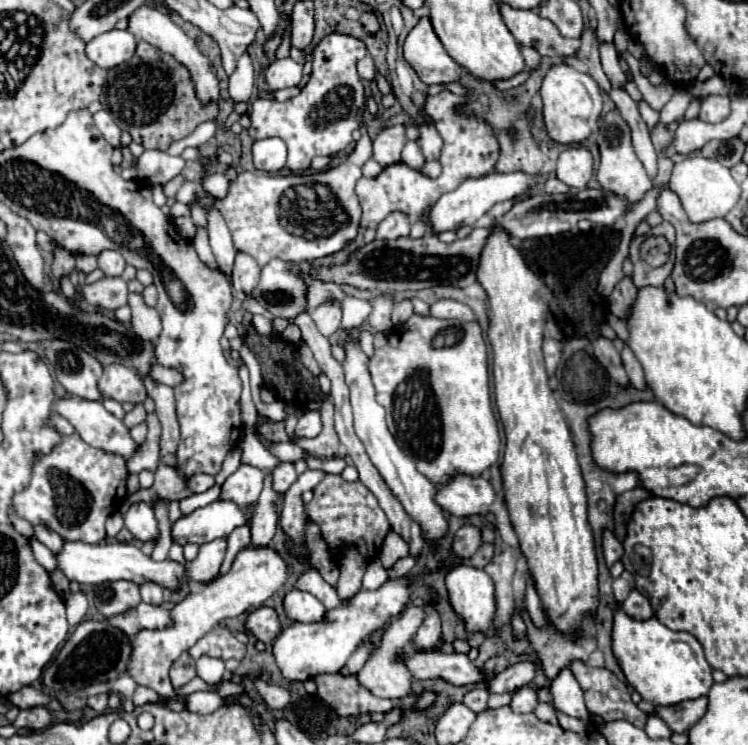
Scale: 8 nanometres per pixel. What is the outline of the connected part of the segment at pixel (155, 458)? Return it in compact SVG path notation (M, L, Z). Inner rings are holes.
M148 414L146 418L148 422L148 436L144 444L140 444L140 450L134 454L134 458L128 460L128 470L132 472L140 472L140 470L150 470L156 472L158 464L160 464L159 457L159 441L161 434L161 424L156 414Z

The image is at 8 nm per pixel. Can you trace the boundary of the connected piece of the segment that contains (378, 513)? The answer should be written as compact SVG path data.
M326 474L326 478L314 488L314 498L306 504L306 514L312 522L316 522L322 530L322 538L328 542L328 548L330 552L334 554L342 544L346 542L352 542L360 548L360 552L364 556L368 556L372 560L372 556L378 556L380 554L380 546L386 538L386 534L390 532L390 524L388 524L388 518L386 514L382 512L382 508L378 506L378 500L374 498L374 494L362 484L362 482L346 482L342 480L342 476L338 474Z

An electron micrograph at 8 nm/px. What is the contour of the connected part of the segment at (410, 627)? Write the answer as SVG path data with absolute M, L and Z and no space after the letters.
M408 606L406 612L396 618L384 632L384 638L382 638L382 644L378 648L378 652L374 656L368 658L368 662L364 664L364 668L356 674L358 676L358 682L364 686L364 688L370 688L370 692L378 698L390 698L390 700L398 700L406 694L410 694L410 686L412 686L412 676L410 672L406 670L406 666L402 662L398 662L398 654L404 652L408 648L408 644L412 642L416 630L420 628L424 620L424 610L418 608L418 606Z

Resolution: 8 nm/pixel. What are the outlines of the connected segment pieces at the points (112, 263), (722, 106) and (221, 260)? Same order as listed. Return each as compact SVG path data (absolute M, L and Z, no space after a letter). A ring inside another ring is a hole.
M104 250L98 254L98 268L106 274L106 276L122 276L126 266L126 260L122 258L120 252L114 250Z
M708 96L700 110L700 120L704 122L720 122L730 114L730 98L728 96Z
M210 212L208 216L208 236L210 236L210 246L214 250L218 268L230 276L232 266L234 266L234 256L236 256L236 248L232 244L230 238L230 230L224 222L224 218L220 216L220 212Z

